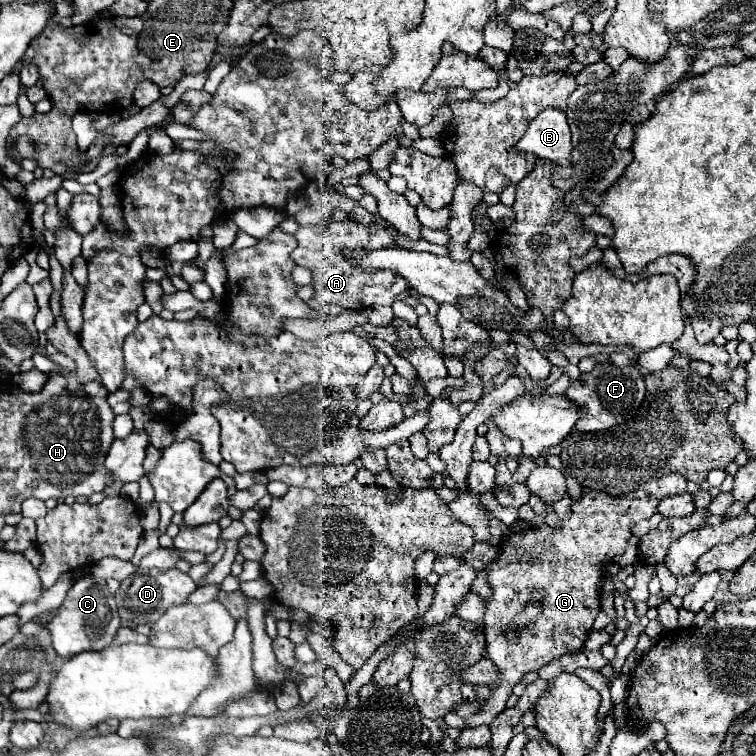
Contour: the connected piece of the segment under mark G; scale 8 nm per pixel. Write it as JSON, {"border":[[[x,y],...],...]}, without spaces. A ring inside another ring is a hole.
{"border":[[[664,474],[654,482],[646,482],[644,486],[622,494],[622,496],[610,496],[606,492],[596,492],[596,490],[586,490],[580,500],[572,502],[572,514],[568,520],[562,520],[562,528],[552,530],[550,526],[542,524],[540,528],[532,528],[524,534],[512,534],[506,536],[500,542],[500,556],[486,566],[488,582],[492,584],[494,596],[486,602],[486,620],[484,620],[484,634],[486,634],[486,658],[494,662],[494,666],[500,672],[500,680],[492,688],[490,698],[480,706],[480,710],[466,720],[466,726],[480,726],[480,724],[490,724],[504,708],[506,700],[512,694],[512,688],[520,682],[520,678],[530,672],[530,670],[540,670],[544,664],[564,656],[564,654],[574,654],[580,652],[588,634],[592,632],[592,624],[600,612],[600,580],[602,580],[602,562],[618,556],[624,552],[626,542],[630,538],[630,526],[634,522],[640,522],[644,518],[650,518],[656,514],[656,508],[662,498],[682,494],[686,490],[686,478],[680,474]],[[534,586],[542,586],[544,590],[544,606],[542,614],[536,620],[536,624],[530,624],[528,628],[518,632],[518,642],[508,644],[504,632],[512,628],[512,618],[522,612],[524,604],[530,600],[530,594]]]}

